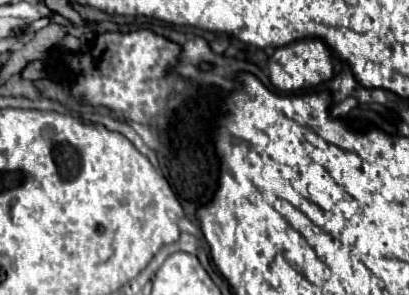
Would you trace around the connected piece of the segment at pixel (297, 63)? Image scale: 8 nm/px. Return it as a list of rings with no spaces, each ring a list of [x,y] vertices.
[[[321,39],[295,41],[273,53],[273,57],[269,59],[269,77],[271,77],[271,83],[281,91],[299,91],[299,89],[315,87],[333,77],[331,51]]]

